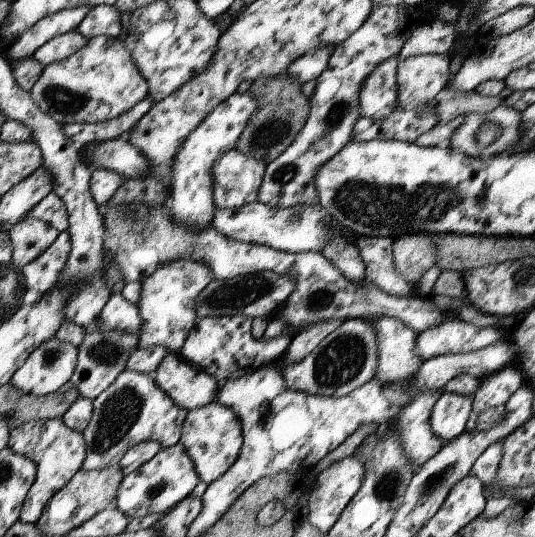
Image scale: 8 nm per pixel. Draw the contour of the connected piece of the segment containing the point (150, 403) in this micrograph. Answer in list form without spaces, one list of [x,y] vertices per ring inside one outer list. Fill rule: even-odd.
[[[128,369],[93,400],[93,417],[84,431],[86,457],[81,465],[85,471],[118,466],[123,455],[141,441],[157,441],[163,447],[180,443],[187,411],[179,407],[157,383],[151,374]]]

